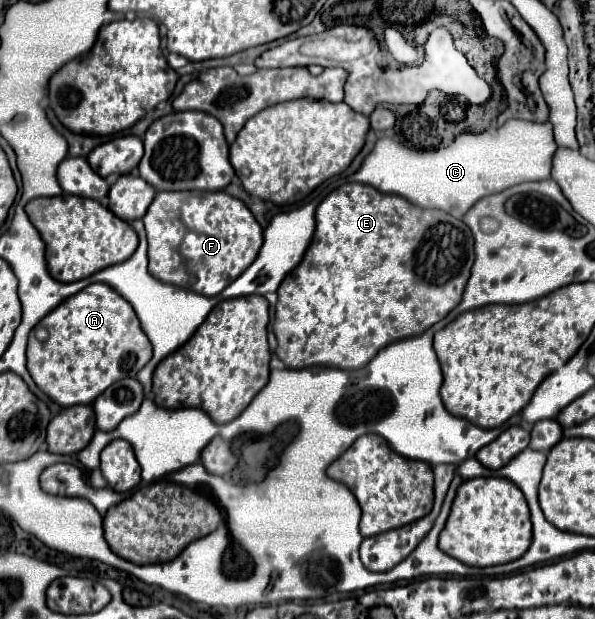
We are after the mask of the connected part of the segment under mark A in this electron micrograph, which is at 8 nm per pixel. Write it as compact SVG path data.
M90 284L78 294L66 298L60 306L56 306L50 314L46 314L40 322L48 330L48 338L44 342L38 342L34 332L28 340L28 372L36 386L56 404L60 406L74 406L74 404L92 404L100 392L104 392L110 384L116 380L122 380L124 376L136 378L136 374L146 366L146 362L152 358L152 344L148 336L144 334L140 320L130 306L128 300L124 300L114 288L108 284Z

